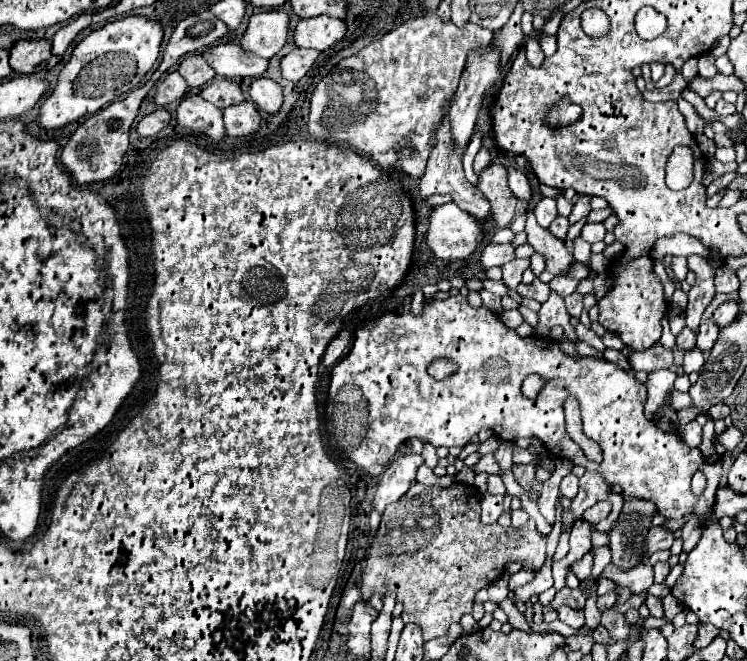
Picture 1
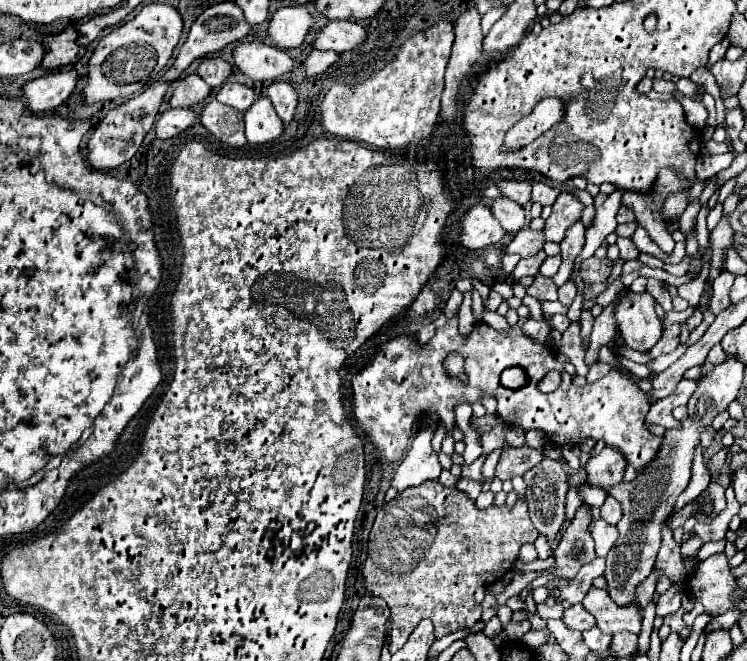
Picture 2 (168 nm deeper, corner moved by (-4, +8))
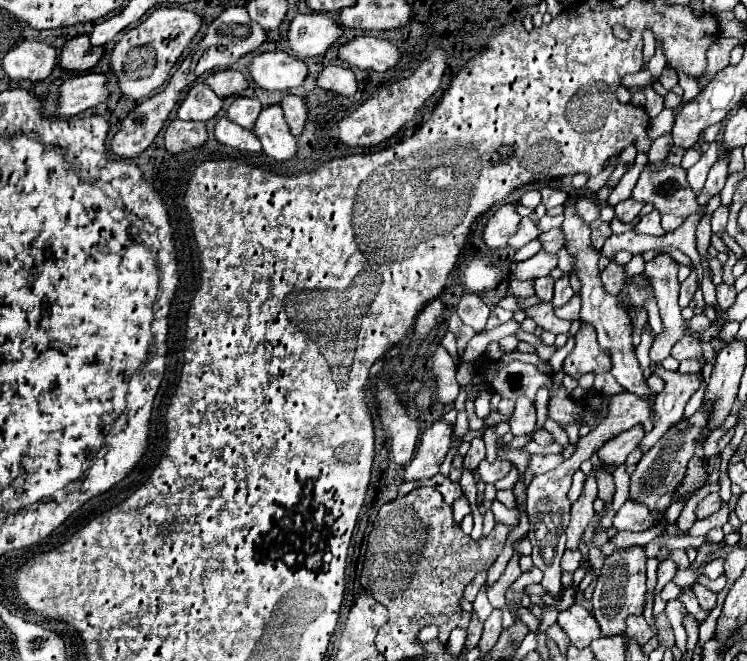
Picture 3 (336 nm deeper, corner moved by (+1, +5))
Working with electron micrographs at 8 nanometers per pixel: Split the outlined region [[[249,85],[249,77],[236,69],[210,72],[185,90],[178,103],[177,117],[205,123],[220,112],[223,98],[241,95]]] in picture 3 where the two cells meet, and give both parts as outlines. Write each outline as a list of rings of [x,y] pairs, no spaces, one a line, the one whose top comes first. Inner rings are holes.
[[[232,68],[210,72],[203,76],[202,81],[222,99],[237,97],[250,85],[247,75]]]
[[[203,81],[196,82],[183,94],[178,103],[177,117],[180,120],[206,122],[214,118],[222,109],[222,98],[217,97],[213,90]]]

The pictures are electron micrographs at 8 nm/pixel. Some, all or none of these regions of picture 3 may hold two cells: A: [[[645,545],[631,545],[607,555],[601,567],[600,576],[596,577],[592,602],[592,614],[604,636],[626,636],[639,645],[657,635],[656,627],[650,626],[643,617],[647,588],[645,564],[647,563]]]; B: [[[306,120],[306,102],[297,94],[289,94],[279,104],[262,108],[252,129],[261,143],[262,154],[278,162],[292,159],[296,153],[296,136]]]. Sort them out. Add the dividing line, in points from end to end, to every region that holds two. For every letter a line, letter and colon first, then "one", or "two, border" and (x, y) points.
A: two, border (642, 613), (629, 614), (625, 618), (622, 634)
B: two, border (279, 104), (284, 121), (289, 131), (295, 137)

